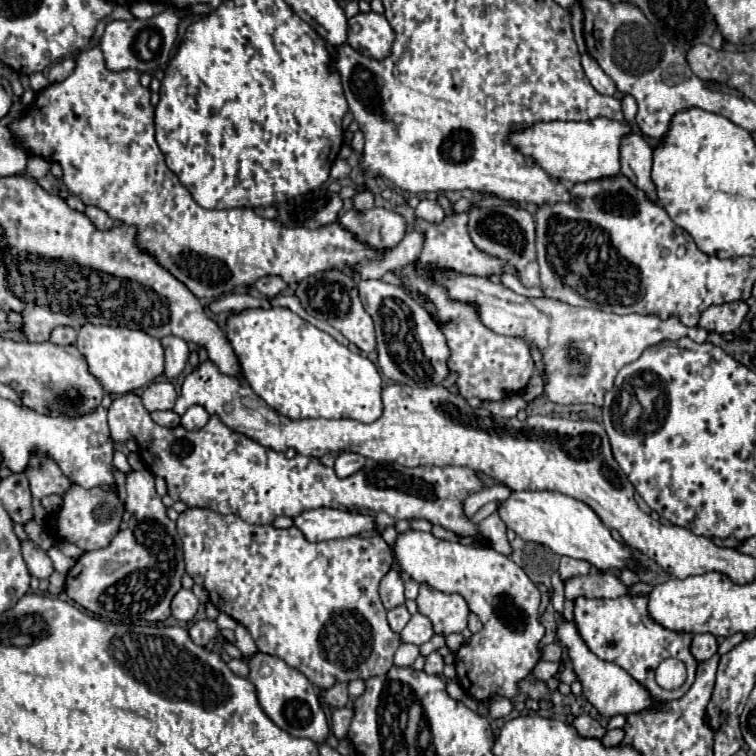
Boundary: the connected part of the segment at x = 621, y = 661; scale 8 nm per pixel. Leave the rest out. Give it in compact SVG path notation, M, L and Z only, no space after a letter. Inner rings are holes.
M627 594L627 596L615 598L615 600L575 598L575 624L577 624L581 638L591 648L593 654L597 654L601 660L619 664L639 684L643 684L655 700L663 700L663 702L677 700L683 694L687 694L687 690L691 688L691 684L695 680L695 670L697 670L697 660L693 658L693 654L689 650L693 634L691 632L673 632L673 630L667 630L665 626L657 624L647 612L647 596ZM669 656L681 660L687 666L687 680L677 690L663 690L655 682L655 670L657 670L659 662L663 662Z

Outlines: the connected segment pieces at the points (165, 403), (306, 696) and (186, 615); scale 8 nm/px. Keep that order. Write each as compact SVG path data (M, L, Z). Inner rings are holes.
M157 380L157 382L151 382L143 390L141 400L143 400L143 406L149 412L155 412L155 410L171 410L175 406L177 392L175 392L175 386L169 380Z
M257 652L249 658L247 662L249 666L249 680L253 682L255 690L257 690L257 698L259 704L263 708L263 712L285 732L289 732L291 736L297 738L309 738L313 742L325 742L327 734L329 734L329 726L327 726L327 718L325 712L319 704L319 696L315 692L315 686L297 670L289 668L281 658L277 656L269 656L263 652ZM261 664L269 664L271 666L271 674L269 676L261 676L259 674L259 666Z
M181 588L181 590L173 596L171 614L173 614L177 620L189 622L189 620L195 616L197 608L199 608L199 600L197 600L197 596L195 596L191 590Z

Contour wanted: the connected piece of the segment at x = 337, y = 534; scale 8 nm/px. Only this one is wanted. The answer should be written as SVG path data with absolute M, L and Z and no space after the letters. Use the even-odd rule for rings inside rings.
M315 508L299 514L295 526L305 534L309 542L349 538L363 532L377 532L375 518L367 514L353 514L349 510Z

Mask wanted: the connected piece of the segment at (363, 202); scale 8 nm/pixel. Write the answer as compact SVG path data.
M365 188L365 190L361 190L361 192L355 196L353 208L355 208L355 210L369 210L369 208L373 208L373 204L375 204L375 196L373 196L373 192L371 192L369 188Z

